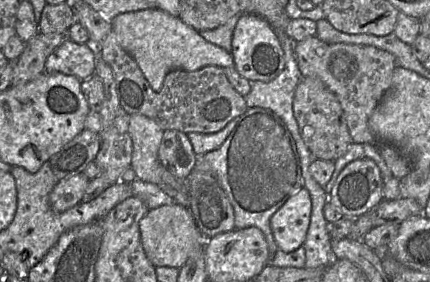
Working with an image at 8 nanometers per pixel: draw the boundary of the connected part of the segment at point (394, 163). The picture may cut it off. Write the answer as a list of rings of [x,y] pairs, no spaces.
[[[316,36],[295,42],[294,54],[302,77],[317,77],[338,98],[352,142],[375,145],[396,179],[407,176],[412,171],[409,160],[394,146],[377,141],[368,123],[374,109],[391,86],[393,72],[398,66],[395,56],[374,46],[328,44]]]

